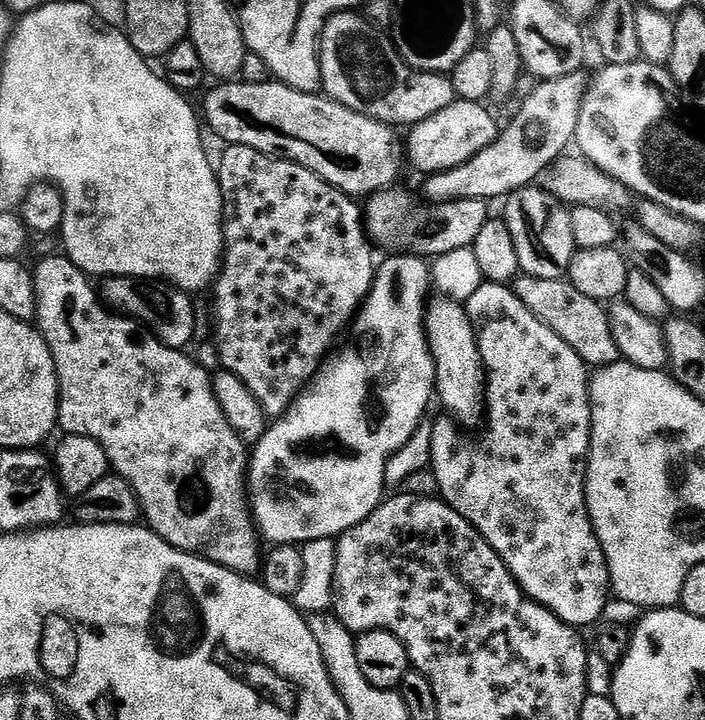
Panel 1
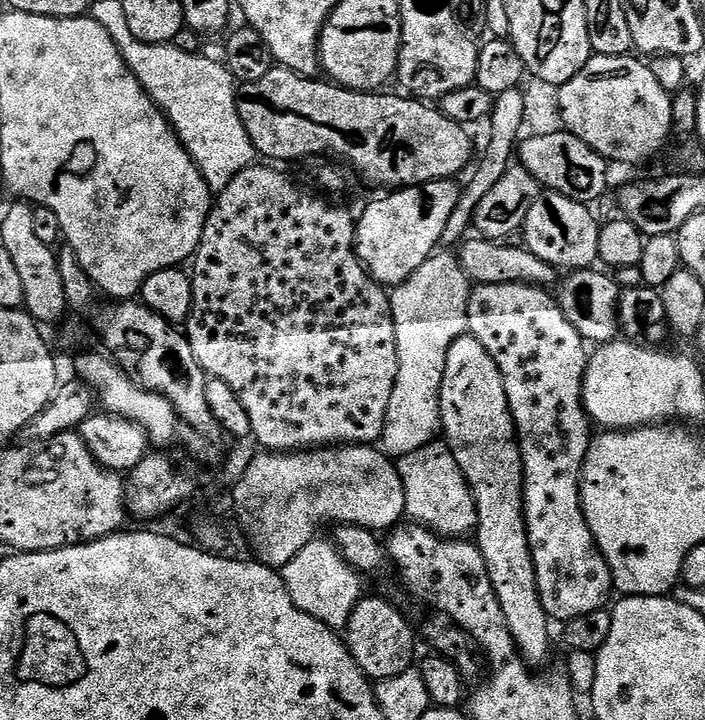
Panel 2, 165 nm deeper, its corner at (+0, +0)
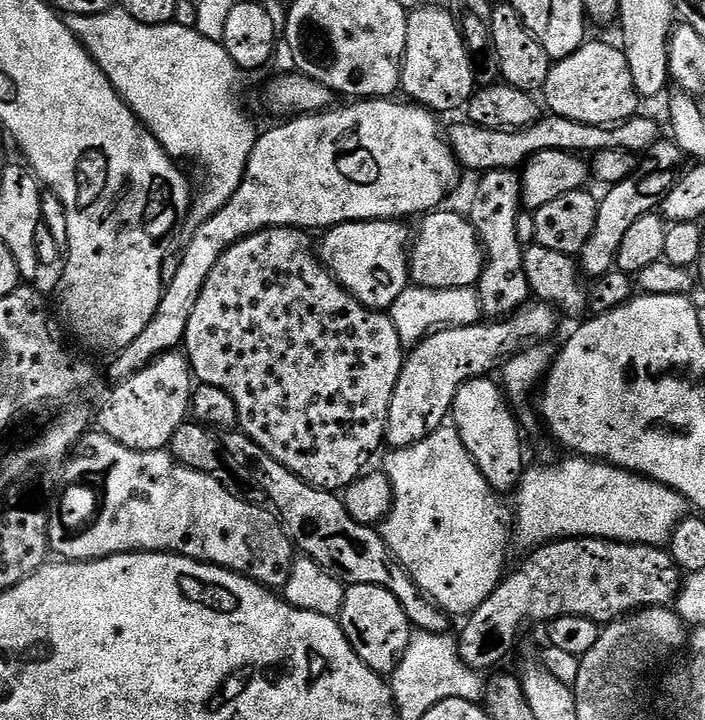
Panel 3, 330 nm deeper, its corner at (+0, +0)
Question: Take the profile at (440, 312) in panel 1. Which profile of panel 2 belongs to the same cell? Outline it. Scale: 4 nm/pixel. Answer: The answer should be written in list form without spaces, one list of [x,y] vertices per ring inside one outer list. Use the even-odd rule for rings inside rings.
[[[470,334],[458,337],[446,354],[441,426],[443,443],[454,454],[454,462],[458,462],[458,470],[462,470],[474,498],[474,543],[482,554],[482,562],[486,562],[486,574],[490,574],[490,586],[494,586],[494,594],[498,594],[502,614],[506,614],[506,626],[510,626],[520,657],[529,666],[544,664],[552,648],[548,637],[550,618],[538,594],[538,578],[530,554],[524,517],[524,463],[520,441],[516,439],[516,423],[498,362],[494,362],[486,346]]]

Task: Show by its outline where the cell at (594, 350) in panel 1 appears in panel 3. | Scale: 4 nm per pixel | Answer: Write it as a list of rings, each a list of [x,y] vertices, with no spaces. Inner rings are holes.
[[[437,210],[423,217],[420,233],[410,244],[410,280],[413,285],[434,290],[471,288],[479,285],[486,257],[471,219],[456,212]]]

